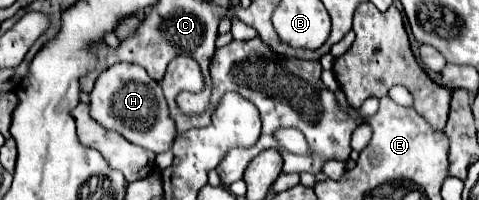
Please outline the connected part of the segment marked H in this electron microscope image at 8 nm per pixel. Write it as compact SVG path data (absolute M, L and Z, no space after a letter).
M118 63L102 71L94 83L94 89L90 91L90 115L104 129L116 131L130 143L154 153L168 151L176 137L176 125L170 117L162 87L158 81L150 79L146 69L140 65Z

